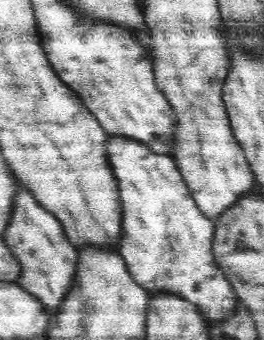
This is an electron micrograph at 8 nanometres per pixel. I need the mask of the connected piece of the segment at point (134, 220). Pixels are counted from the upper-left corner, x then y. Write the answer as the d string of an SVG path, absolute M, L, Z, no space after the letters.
M109 137L109 158L113 158L113 170L117 170L116 179L120 187L121 206L124 209L123 240L121 240L122 246L120 247L119 256L124 258L125 264L134 281L138 285L141 285L141 288L145 289L145 292L150 294L150 296L157 296L157 294L163 294L163 292L167 292L167 294L171 294L171 292L173 294L179 294L183 300L193 304L194 308L197 306L197 310L201 310L201 314L205 314L211 320L221 320L225 316L231 316L233 310L235 310L235 306L239 306L239 304L237 304L237 296L233 292L235 289L231 288L232 283L223 274L223 271L219 268L220 265L218 263L215 264L215 255L212 253L212 242L214 241L216 232L215 223L210 218L205 217L203 211L197 206L187 183L184 181L184 176L181 175L179 168L177 168L173 156L164 156L150 152L145 145L137 141L131 141L121 137Z

